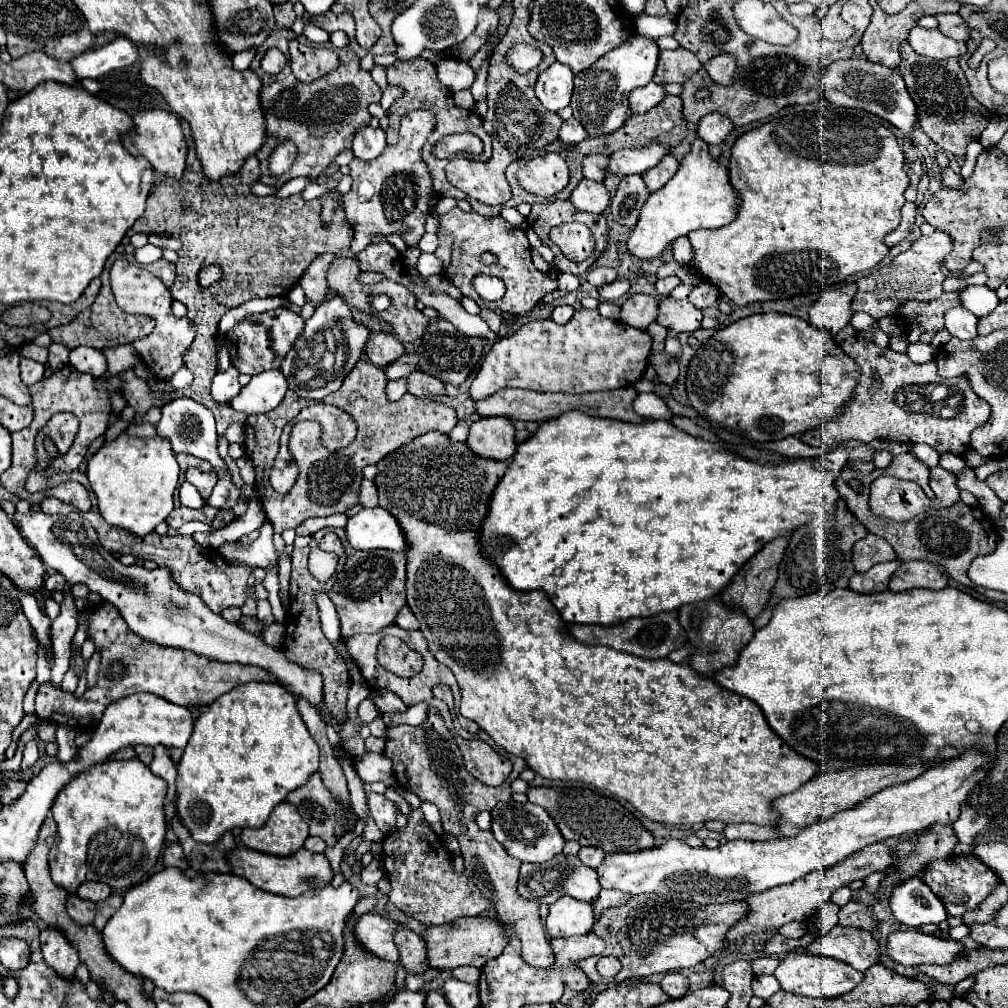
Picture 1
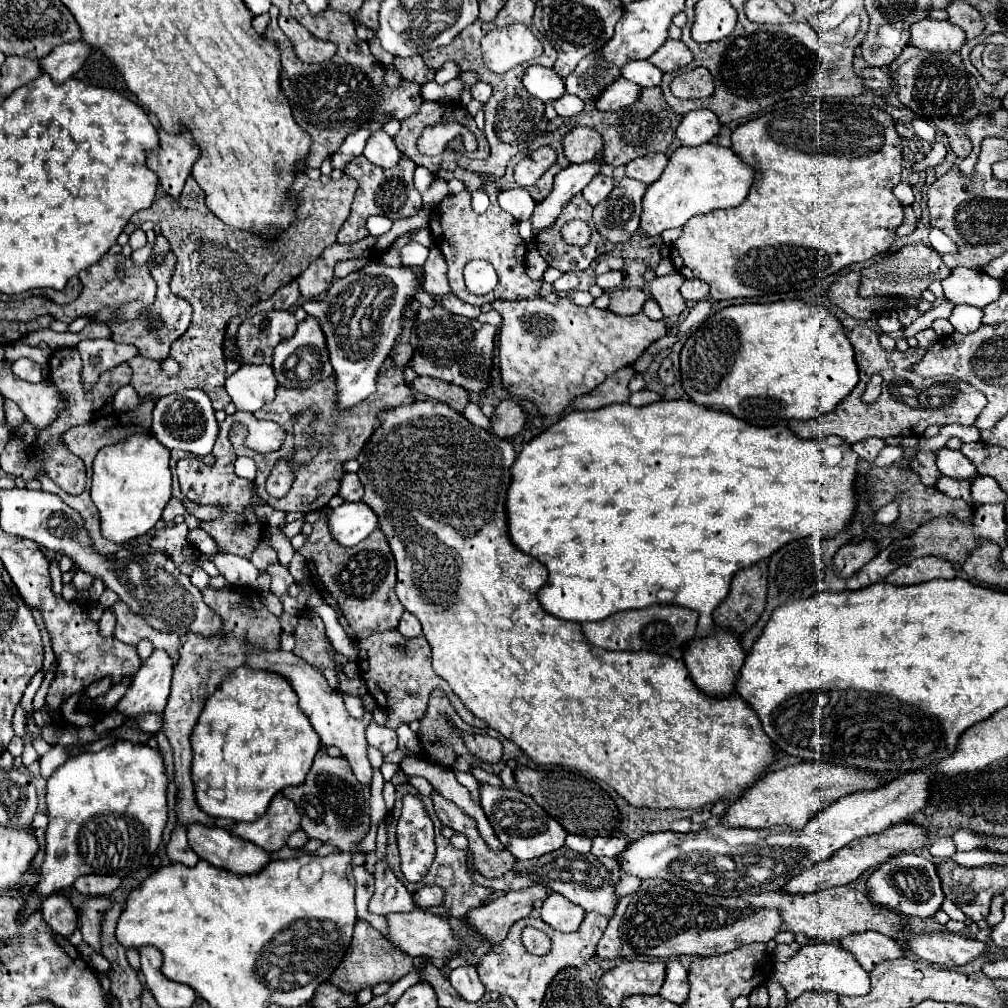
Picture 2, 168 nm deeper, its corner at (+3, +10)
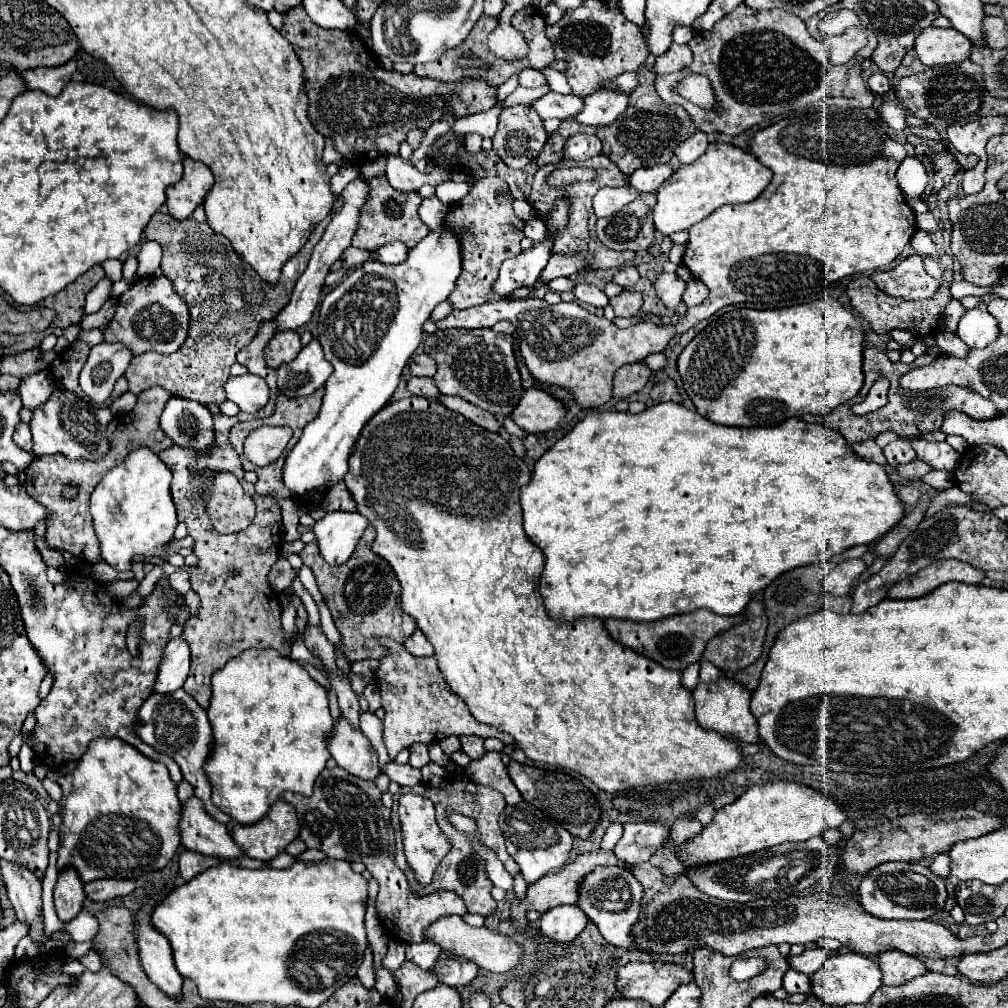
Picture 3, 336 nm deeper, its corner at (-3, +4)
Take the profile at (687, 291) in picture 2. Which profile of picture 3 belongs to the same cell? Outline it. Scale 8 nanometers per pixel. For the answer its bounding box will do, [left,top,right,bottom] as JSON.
[682,279,710,307]

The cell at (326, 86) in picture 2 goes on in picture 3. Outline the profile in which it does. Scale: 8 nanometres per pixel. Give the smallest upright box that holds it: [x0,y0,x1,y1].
[280,5,496,165]

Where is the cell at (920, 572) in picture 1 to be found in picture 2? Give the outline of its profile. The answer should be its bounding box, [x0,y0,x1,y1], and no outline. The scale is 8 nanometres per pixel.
[886,557,956,585]

